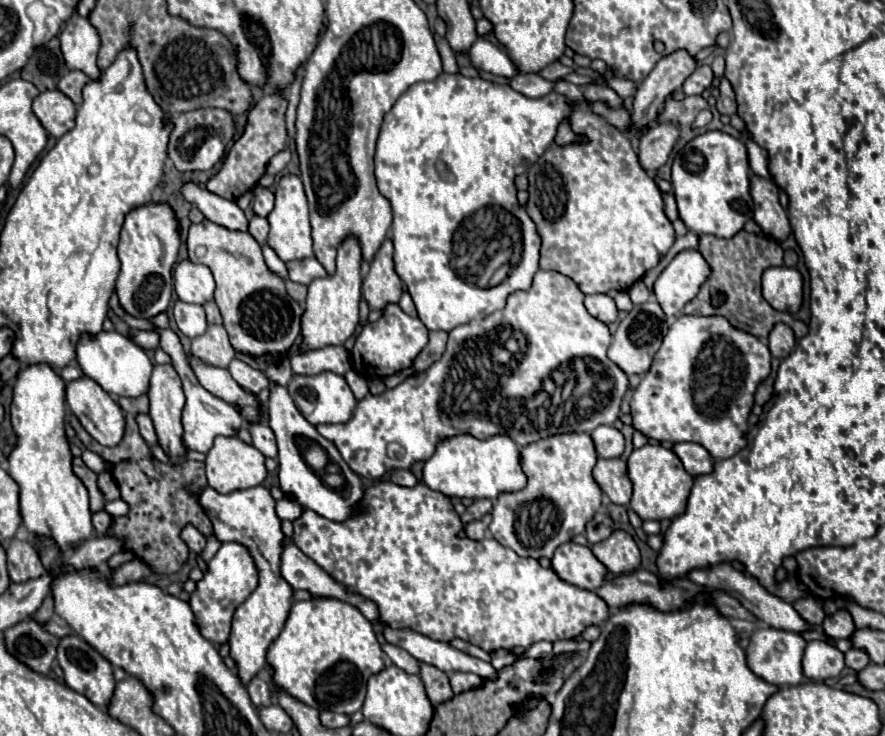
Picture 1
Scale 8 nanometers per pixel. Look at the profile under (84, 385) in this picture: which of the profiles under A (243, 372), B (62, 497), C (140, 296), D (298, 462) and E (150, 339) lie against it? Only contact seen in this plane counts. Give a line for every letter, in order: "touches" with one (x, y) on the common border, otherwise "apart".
A: apart
B: touches (65, 398)
C: apart
D: apart
E: apart

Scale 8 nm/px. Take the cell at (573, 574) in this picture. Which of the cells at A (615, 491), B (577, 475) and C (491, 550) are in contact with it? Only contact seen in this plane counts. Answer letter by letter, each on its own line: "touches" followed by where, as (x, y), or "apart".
A: apart
B: touches (557, 547)
C: touches (570, 583)

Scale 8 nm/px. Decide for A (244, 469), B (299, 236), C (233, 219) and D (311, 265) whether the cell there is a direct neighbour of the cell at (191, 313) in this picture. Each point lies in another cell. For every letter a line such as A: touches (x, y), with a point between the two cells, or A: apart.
A: apart
B: apart
C: apart
D: apart

